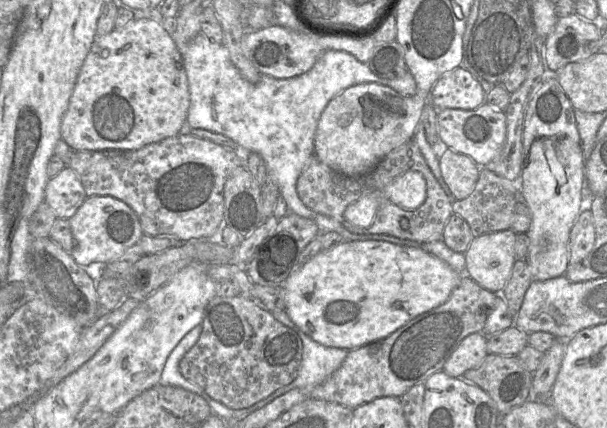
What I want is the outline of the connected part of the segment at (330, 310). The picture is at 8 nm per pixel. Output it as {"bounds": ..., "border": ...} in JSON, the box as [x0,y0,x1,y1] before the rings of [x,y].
{"bounds":[279,239,461,350],"border":[[[359,239],[322,250],[279,285],[285,289],[285,311],[301,330],[322,345],[353,350],[388,337],[410,320],[443,304],[461,276],[445,261],[420,248]]]}

